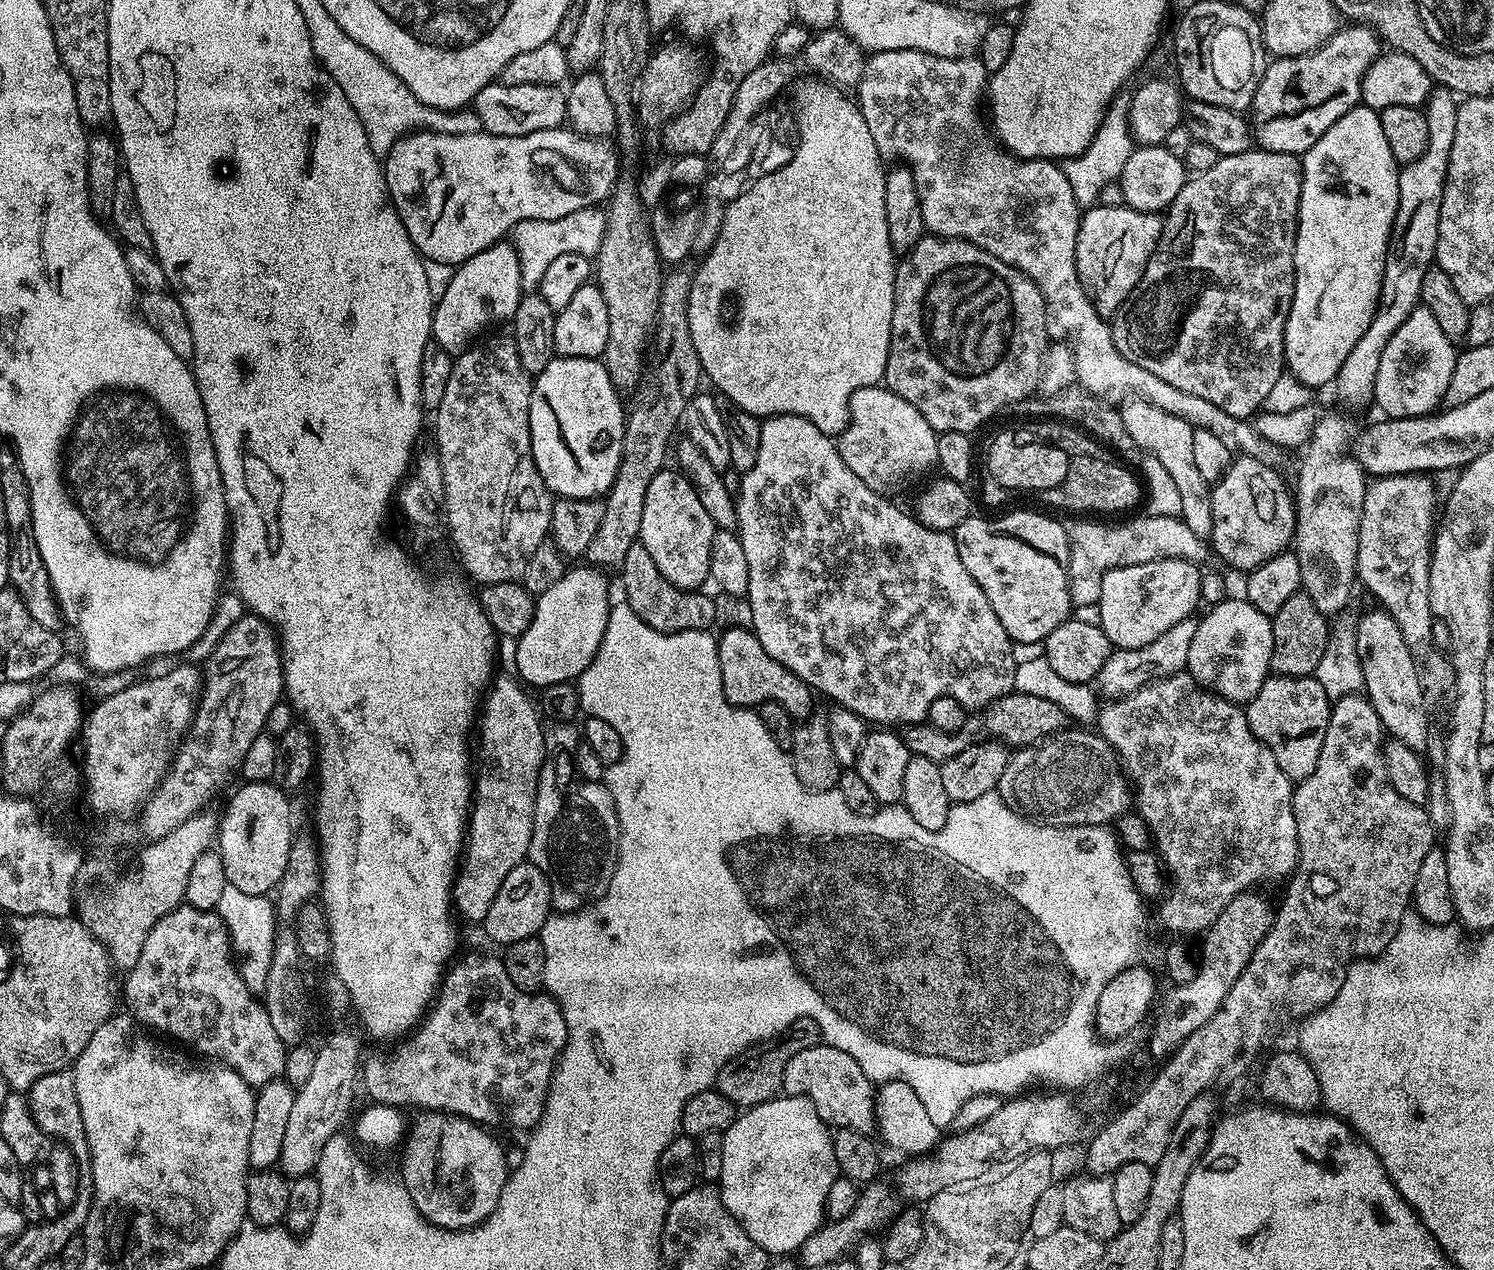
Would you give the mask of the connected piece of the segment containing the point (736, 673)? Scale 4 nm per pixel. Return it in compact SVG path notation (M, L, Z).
M724 628L721 633L718 636L716 649L722 670L722 690L725 700L735 704L737 708L750 709L755 709L768 700L778 702L778 706L782 706L786 710L786 714L790 714L793 721L796 722L803 722L813 715L813 688L806 682L802 682L802 678L798 678L798 674L794 674L789 668L782 666L782 662L774 662L774 658L770 658L770 654L766 654L766 650L762 650L762 642L758 642L755 632L746 628Z

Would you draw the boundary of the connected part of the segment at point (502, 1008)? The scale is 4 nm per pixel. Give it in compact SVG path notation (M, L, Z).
M466 956L464 957L453 969L452 967L447 971L445 975L442 985L438 990L438 995L435 997L434 1003L431 1005L430 1011L427 1013L427 1016L423 1019L423 1022L419 1025L419 1028L408 1038L410 1039L406 1044L401 1043L396 1053L393 1054L392 1057L389 1058L385 1064L368 1064L365 1063L362 1068L362 1088L365 1088L366 1091L369 1092L370 1095L373 1096L375 1103L380 1106L391 1106L397 1110L404 1109L403 1107L406 1104L424 1104L420 1106L427 1106L432 1110L443 1110L446 1112L454 1112L459 1115L467 1117L468 1120L475 1120L484 1126L493 1126L492 1124L498 1124L502 1119L506 1120L512 1126L526 1126L526 1128L535 1127L537 1121L540 1120L541 1114L546 1110L546 1099L548 1092L548 1085L551 1083L551 1080L554 1076L555 1071L555 1063L560 1058L561 1054L564 1050L564 1044L570 1038L570 1033L568 1031L568 1027L565 1024L564 1012L561 1008L561 1005L557 1003L555 999L551 995L545 994L543 991L539 992L523 992L522 990L518 990L518 986L514 986L514 982L510 982L510 974L506 974L506 970L504 969L504 961L503 959L497 958L496 960L492 956Z

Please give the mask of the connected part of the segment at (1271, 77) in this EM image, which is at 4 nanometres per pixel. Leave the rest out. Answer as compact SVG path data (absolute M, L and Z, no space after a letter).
M1344 26L1318 52L1273 59L1265 67L1262 82L1258 82L1258 90L1252 99L1250 127L1255 147L1266 152L1289 152L1295 156L1308 152L1310 146L1314 146L1314 142L1318 142L1318 138L1322 138L1322 134L1326 134L1326 130L1330 130L1330 126L1334 126L1334 122L1342 118L1342 114L1361 103L1360 83L1364 81L1366 70L1381 52L1381 41L1372 29Z

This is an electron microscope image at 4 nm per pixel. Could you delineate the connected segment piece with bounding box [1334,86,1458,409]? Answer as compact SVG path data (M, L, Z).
M1433 87L1423 110L1426 150L1422 150L1417 160L1400 168L1398 210L1394 214L1392 237L1388 239L1380 301L1370 326L1366 326L1366 334L1362 334L1354 350L1346 354L1346 362L1342 362L1342 370L1338 370L1334 381L1337 398L1348 408L1373 407L1376 399L1374 382L1378 378L1378 366L1382 366L1382 350L1386 350L1386 342L1394 338L1394 330L1398 330L1420 304L1422 278L1426 278L1426 270L1434 267L1442 194L1450 166L1450 150L1454 146L1454 126L1458 126L1458 97L1448 88Z

